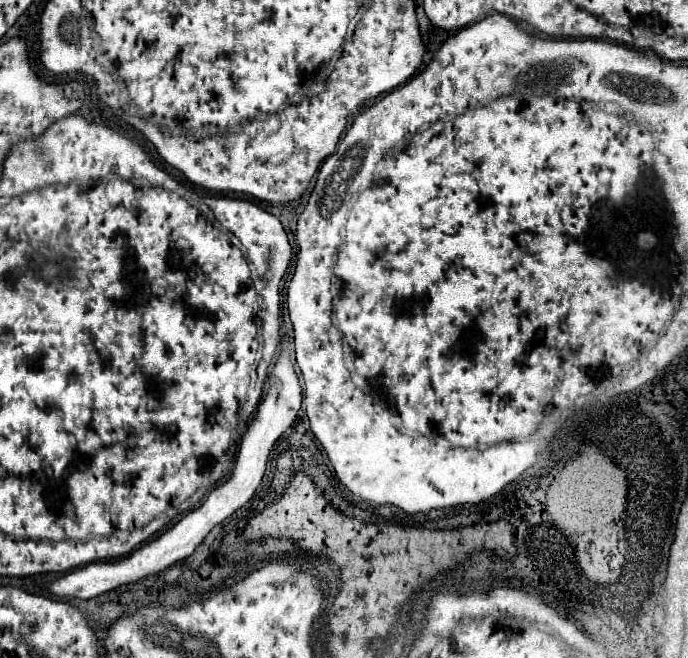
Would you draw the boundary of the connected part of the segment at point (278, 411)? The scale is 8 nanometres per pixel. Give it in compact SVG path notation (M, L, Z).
M282 351L278 355L278 361L276 361L274 369L270 371L268 379L270 379L270 389L264 395L262 403L258 405L254 421L250 423L248 431L244 433L244 437L240 441L236 465L234 465L234 471L230 475L230 479L226 483L214 487L210 491L206 503L202 503L198 509L184 515L174 527L164 531L160 537L144 543L140 549L132 551L130 555L126 555L122 559L116 559L116 561L108 561L108 563L90 563L90 565L84 565L84 567L76 569L76 571L70 571L64 577L60 577L58 581L54 581L50 585L50 591L54 595L60 595L60 597L92 599L92 597L98 597L98 595L102 595L106 591L118 589L122 585L136 583L136 581L140 581L140 579L144 579L148 575L158 575L166 567L190 557L194 553L194 549L202 543L202 539L210 533L210 529L214 525L222 523L228 515L232 515L236 509L240 509L244 503L248 503L252 499L254 491L258 489L258 485L262 483L266 461L268 461L272 445L292 425L292 421L296 419L296 413L300 409L300 401L302 401L302 389L300 389L298 377L294 373L294 367L292 367L286 351Z

